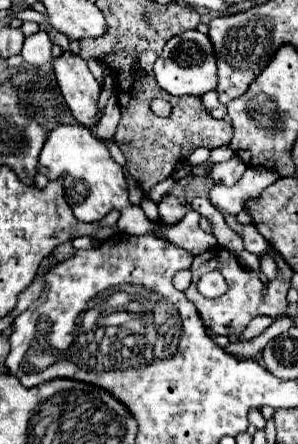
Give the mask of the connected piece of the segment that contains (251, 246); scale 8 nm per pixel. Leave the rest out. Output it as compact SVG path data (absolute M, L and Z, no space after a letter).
M223 213L223 217L225 217L225 223L243 239L245 251L255 253L255 255L261 255L261 253L265 253L265 251L269 249L269 243L267 243L265 237L255 229L255 225L241 225L235 215Z

